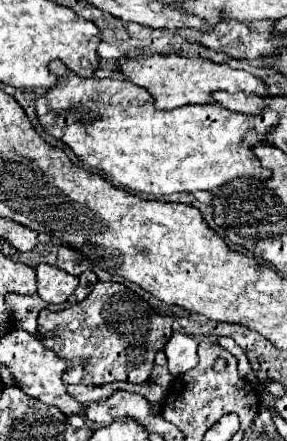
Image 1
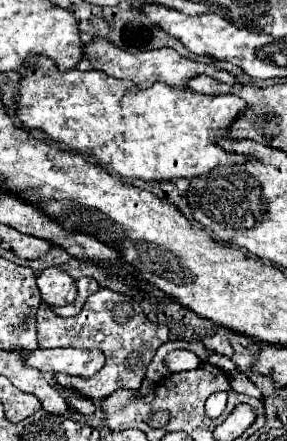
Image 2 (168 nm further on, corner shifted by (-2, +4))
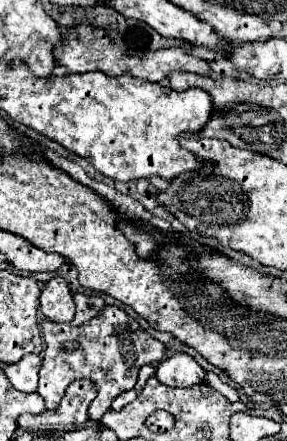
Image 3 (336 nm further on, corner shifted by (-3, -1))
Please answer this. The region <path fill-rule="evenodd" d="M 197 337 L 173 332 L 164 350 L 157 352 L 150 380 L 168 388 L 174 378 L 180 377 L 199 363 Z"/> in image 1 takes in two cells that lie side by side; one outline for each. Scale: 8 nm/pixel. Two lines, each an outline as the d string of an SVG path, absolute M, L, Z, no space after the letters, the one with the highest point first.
M173 332L164 348L168 369L174 378L180 377L199 363L197 337Z
M164 350L157 352L150 380L166 388L168 388L174 380L174 376L171 376L168 369L168 361Z

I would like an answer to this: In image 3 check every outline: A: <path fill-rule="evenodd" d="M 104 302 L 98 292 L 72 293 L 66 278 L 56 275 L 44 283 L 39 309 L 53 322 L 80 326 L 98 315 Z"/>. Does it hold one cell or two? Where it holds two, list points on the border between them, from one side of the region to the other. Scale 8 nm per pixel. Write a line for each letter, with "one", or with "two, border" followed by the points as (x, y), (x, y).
A: two, border (73, 293), (74, 314), (69, 322)

